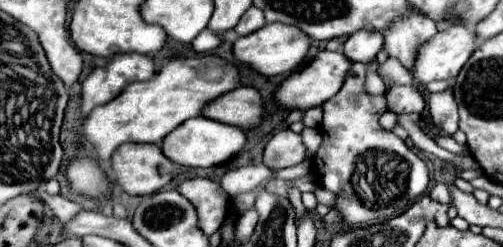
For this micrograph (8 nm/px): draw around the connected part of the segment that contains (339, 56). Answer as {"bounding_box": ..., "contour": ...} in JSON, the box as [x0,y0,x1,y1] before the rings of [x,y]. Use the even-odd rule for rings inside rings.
{"bounding_box":[276,50,354,110],"contour":[[[322,50],[308,66],[304,66],[302,70],[294,72],[290,78],[286,78],[282,82],[282,86],[276,92],[276,100],[284,106],[284,108],[302,108],[308,110],[312,106],[320,106],[324,104],[328,98],[332,98],[344,84],[350,68],[354,62],[350,62],[342,52],[330,52],[330,50]]]}

